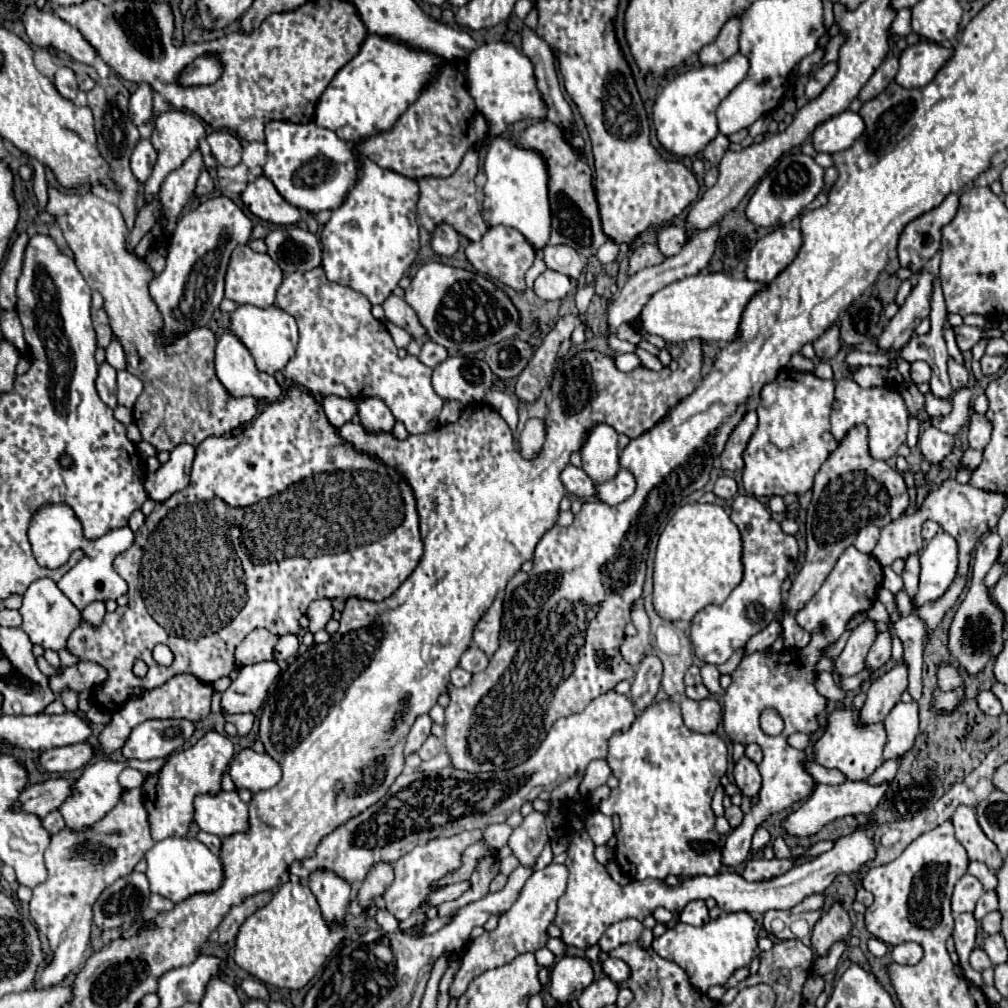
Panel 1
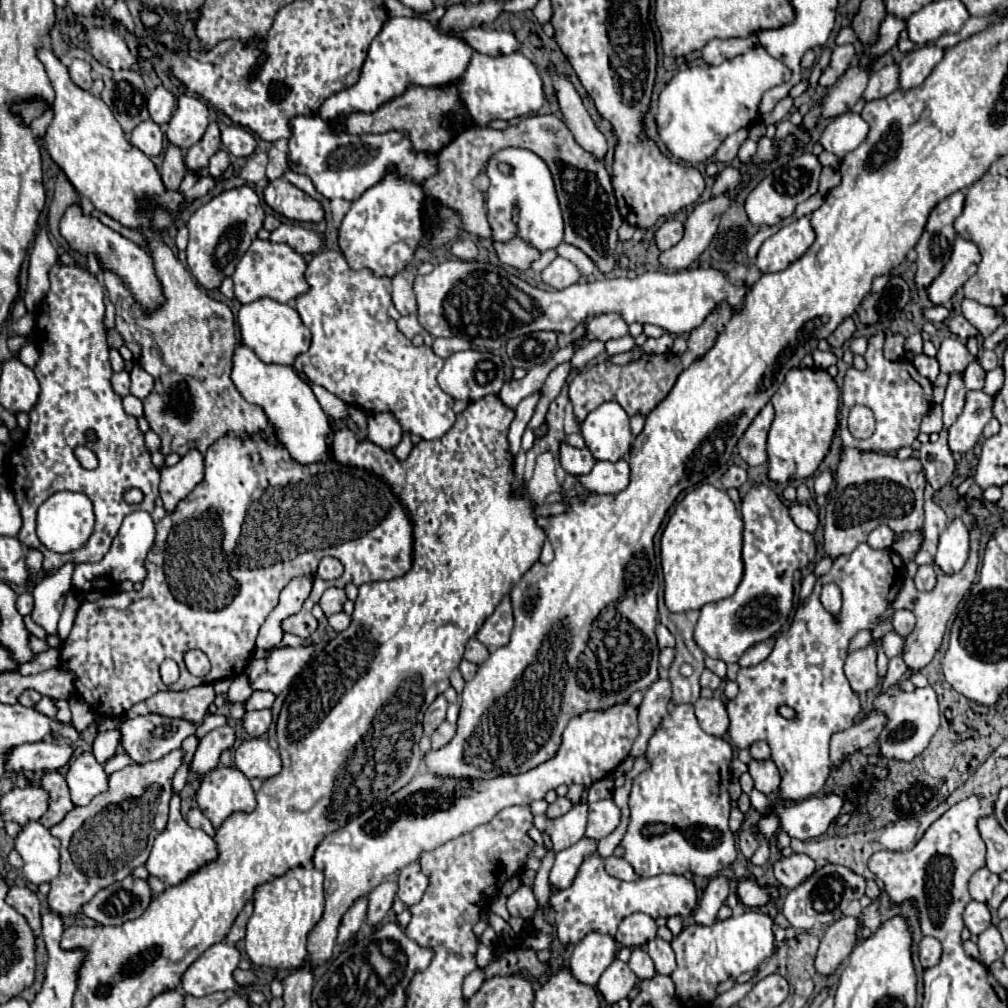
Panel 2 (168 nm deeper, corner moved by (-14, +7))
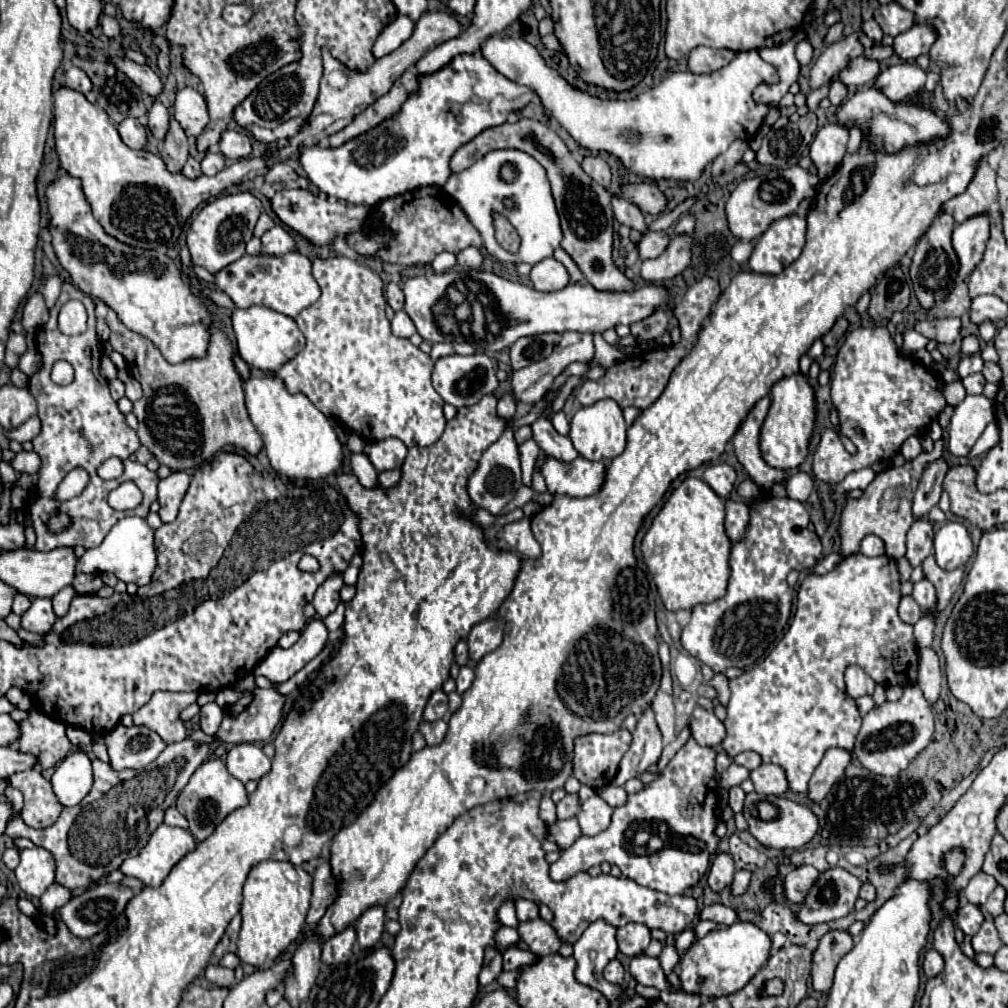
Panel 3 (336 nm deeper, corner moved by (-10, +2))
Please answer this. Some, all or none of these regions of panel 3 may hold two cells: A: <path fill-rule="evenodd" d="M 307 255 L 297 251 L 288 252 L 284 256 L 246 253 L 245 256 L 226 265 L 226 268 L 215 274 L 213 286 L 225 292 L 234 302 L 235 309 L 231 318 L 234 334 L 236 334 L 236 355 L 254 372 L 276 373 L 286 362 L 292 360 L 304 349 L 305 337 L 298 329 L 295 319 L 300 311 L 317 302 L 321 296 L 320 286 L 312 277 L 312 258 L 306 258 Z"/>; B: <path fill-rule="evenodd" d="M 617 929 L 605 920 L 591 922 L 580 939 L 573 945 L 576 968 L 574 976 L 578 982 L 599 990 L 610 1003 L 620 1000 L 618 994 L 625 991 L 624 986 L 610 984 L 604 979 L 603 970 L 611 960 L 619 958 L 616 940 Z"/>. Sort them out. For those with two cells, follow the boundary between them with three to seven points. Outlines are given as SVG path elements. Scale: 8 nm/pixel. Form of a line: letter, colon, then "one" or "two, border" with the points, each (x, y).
A: two, border (235, 308), (260, 304), (295, 318)
B: one

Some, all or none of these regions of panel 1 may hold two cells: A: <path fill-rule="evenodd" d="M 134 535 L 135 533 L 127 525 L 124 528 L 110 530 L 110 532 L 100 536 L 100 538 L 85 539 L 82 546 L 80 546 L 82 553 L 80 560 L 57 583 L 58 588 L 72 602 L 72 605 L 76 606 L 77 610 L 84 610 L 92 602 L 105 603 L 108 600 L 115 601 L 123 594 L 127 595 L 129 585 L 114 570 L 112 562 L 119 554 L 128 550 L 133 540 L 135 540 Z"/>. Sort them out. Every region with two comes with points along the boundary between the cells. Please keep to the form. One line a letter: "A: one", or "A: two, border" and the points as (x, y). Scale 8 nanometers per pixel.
A: one

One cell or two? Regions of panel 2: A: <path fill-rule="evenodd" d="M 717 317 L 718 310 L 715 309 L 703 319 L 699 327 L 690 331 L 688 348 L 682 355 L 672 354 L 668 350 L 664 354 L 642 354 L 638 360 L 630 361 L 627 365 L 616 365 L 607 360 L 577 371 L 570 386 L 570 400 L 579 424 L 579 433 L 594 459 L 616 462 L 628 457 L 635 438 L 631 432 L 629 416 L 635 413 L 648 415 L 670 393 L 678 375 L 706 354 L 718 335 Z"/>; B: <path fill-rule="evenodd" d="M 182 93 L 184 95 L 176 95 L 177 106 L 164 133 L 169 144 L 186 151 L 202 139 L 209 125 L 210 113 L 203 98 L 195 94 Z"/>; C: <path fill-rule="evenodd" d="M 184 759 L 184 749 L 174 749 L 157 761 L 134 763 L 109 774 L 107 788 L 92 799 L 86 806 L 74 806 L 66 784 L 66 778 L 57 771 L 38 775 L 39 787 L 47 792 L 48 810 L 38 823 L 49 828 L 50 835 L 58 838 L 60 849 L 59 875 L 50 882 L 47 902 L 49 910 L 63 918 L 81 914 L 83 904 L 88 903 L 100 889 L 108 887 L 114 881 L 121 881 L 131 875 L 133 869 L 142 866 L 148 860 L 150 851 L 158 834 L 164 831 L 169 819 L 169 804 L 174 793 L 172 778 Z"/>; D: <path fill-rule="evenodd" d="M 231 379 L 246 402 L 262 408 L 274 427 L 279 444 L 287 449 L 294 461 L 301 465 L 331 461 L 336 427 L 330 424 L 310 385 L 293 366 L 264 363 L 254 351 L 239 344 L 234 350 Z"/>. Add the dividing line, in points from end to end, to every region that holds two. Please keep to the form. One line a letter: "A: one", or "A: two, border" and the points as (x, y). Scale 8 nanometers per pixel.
A: two, border (628, 416), (614, 400), (608, 400), (594, 408), (581, 421), (581, 424)
B: one
C: two, border (74, 807), (58, 822), (48, 827)
D: one

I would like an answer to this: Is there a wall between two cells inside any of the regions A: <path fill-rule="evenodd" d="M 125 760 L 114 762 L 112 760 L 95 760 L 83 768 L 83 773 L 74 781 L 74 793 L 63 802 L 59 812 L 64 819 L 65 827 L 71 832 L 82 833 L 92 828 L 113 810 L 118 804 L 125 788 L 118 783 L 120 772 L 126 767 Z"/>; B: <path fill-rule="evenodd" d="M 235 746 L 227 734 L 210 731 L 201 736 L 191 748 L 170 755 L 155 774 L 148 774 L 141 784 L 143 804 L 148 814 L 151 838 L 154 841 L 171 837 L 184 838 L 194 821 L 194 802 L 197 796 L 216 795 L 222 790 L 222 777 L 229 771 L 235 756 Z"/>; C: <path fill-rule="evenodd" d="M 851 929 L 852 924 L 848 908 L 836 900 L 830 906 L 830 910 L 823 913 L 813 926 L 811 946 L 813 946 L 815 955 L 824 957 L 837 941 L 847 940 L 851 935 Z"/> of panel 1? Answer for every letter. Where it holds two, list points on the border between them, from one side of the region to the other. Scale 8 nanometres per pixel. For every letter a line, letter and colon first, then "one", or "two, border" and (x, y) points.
A: one
B: one
C: one

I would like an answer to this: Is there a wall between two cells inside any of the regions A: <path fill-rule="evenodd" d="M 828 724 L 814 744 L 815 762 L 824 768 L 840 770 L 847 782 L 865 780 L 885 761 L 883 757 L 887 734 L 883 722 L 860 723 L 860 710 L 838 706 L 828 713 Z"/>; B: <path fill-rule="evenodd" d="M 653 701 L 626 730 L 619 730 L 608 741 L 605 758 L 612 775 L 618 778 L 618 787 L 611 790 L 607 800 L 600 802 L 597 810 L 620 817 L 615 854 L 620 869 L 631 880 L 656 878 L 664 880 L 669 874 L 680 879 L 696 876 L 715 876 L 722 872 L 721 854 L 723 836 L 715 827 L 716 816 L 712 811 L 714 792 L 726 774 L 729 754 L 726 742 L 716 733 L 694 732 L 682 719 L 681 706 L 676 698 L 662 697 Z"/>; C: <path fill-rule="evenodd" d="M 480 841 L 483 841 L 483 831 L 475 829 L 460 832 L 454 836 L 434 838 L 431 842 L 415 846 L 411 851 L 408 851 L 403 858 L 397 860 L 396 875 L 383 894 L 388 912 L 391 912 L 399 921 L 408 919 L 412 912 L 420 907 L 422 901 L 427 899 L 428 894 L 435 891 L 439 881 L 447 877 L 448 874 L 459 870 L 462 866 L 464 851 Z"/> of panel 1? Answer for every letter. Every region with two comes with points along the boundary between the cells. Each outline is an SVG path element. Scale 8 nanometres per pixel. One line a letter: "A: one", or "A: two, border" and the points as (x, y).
A: one
B: one
C: one

